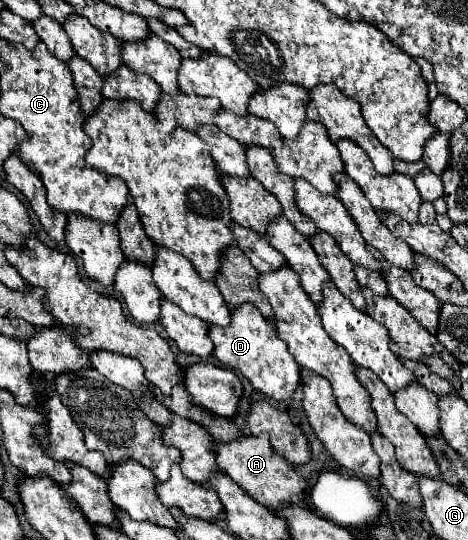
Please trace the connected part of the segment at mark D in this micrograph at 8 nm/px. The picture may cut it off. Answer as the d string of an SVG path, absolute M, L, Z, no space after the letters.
M243 303L233 311L233 319L229 327L215 327L211 325L209 337L215 339L215 357L235 371L239 371L243 377L249 379L255 391L275 399L275 401L287 401L293 397L295 389L301 385L301 369L295 361L295 357L289 353L287 345L277 339L275 327L261 315L261 311L251 305Z

